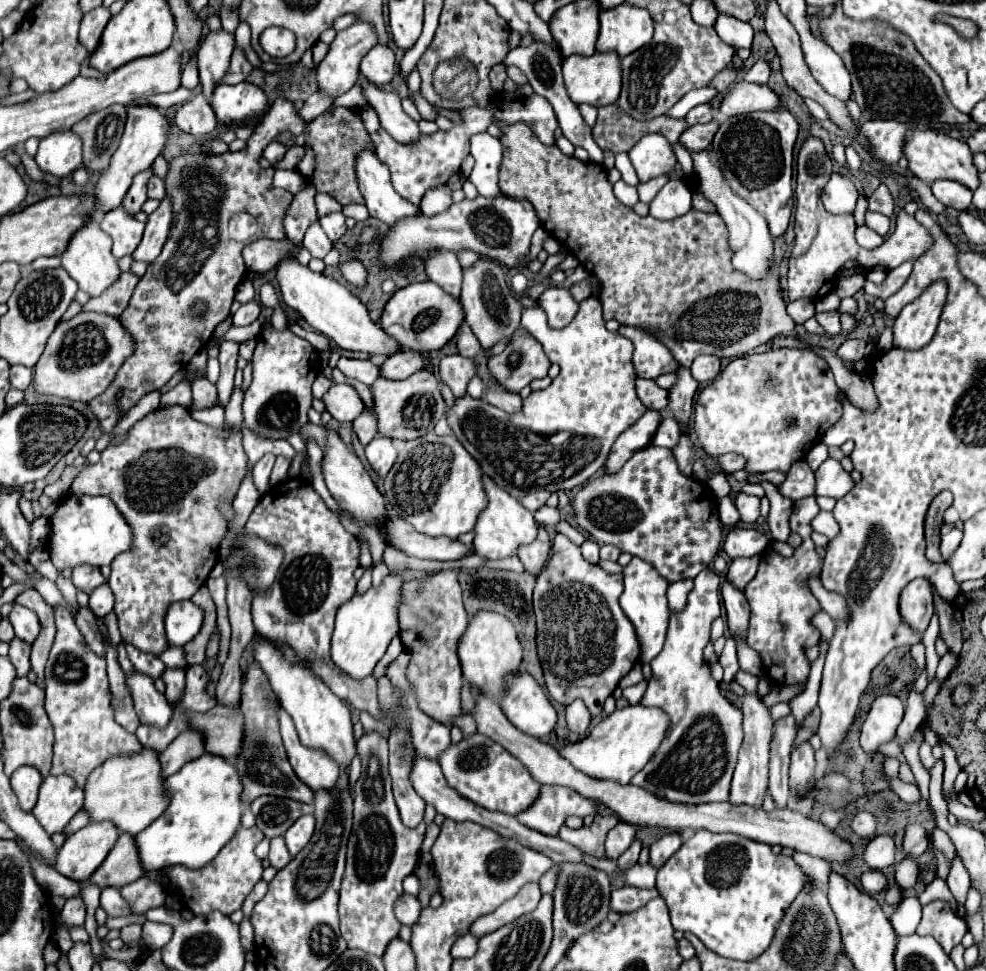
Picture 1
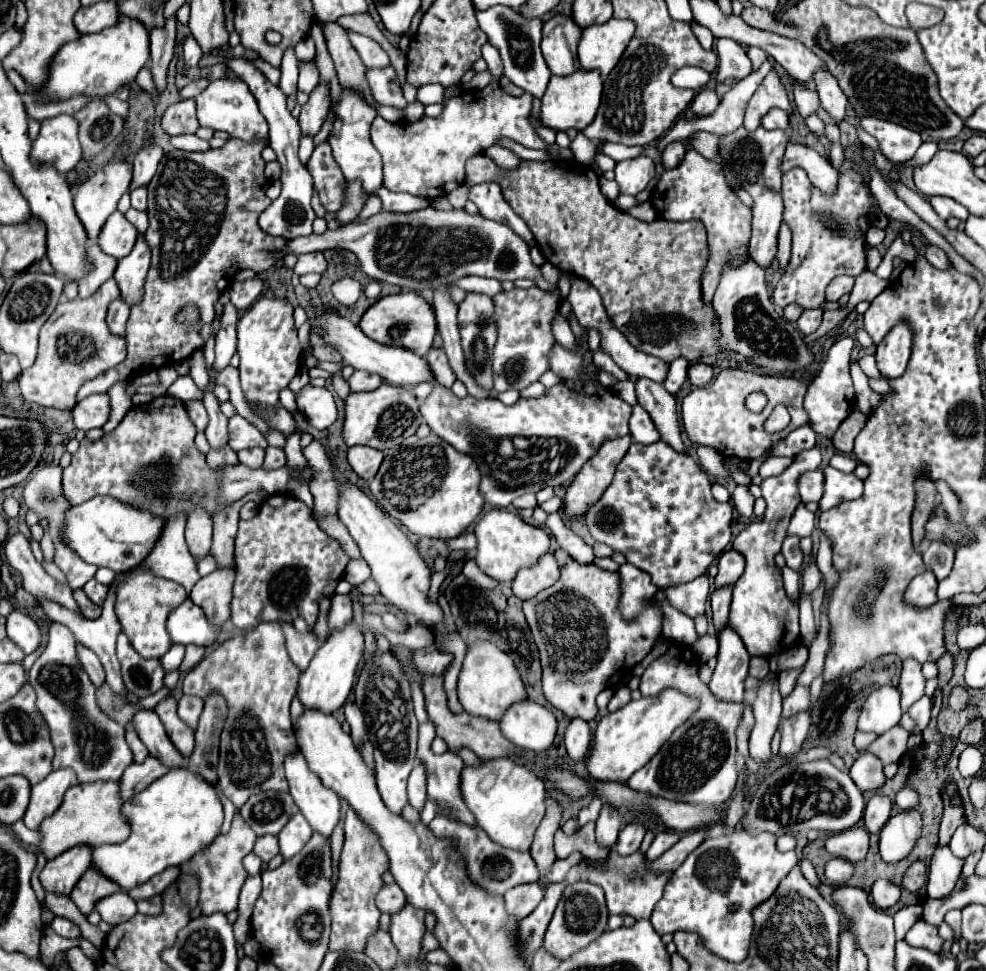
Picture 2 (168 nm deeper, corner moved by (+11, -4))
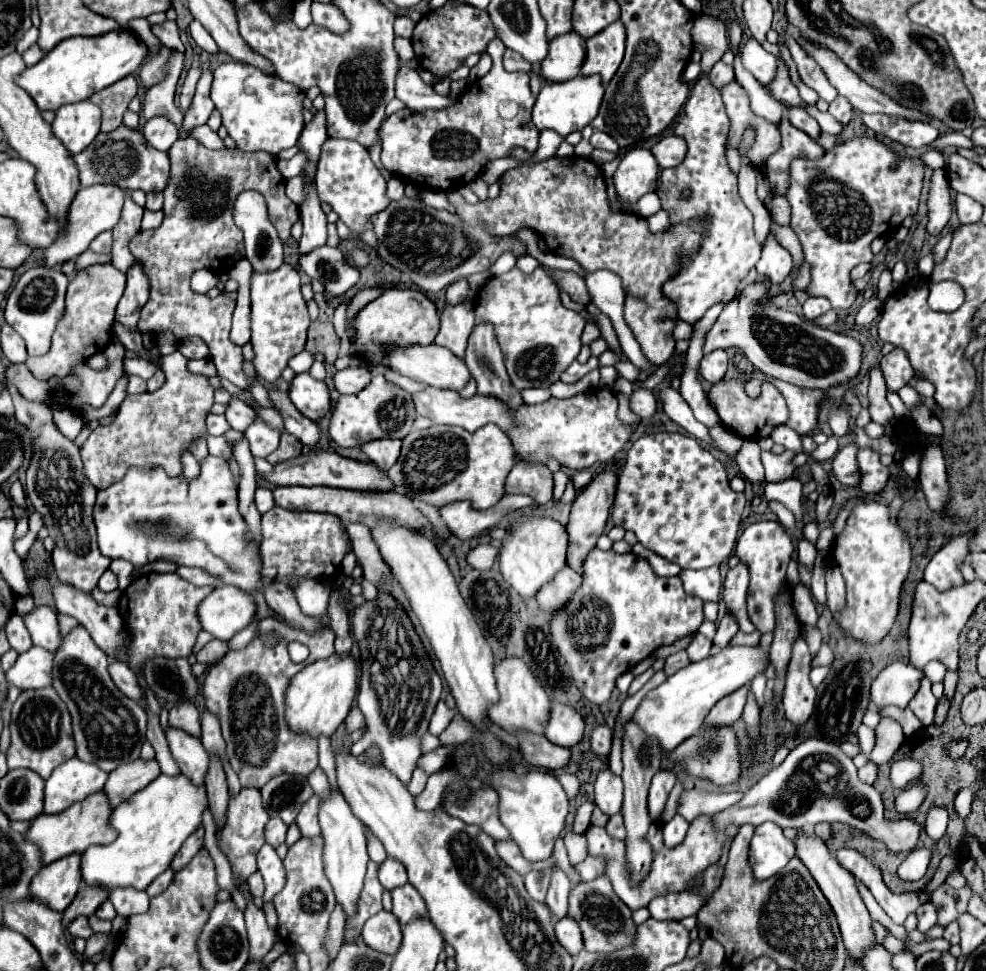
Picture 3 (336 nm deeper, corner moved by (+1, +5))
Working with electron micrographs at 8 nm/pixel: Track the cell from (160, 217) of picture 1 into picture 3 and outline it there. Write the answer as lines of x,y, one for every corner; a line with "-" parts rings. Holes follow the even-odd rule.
134,261
134,265
128,269
126,275
128,275
128,283
116,309
116,321
126,325
128,329
136,329
138,315
144,303
148,301
148,275
144,275
140,261

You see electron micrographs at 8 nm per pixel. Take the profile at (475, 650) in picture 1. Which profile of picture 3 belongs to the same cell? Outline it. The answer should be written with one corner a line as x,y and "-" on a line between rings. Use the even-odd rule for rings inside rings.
512,657
500,659
494,667
494,675
496,675
496,687
498,687
500,699
498,703
494,703
494,707
488,709
490,719
502,729
506,729
508,733
514,733
516,729
528,729
534,733
542,733
548,721
548,713
550,713
550,699
544,687
532,675
532,671
528,671
528,665

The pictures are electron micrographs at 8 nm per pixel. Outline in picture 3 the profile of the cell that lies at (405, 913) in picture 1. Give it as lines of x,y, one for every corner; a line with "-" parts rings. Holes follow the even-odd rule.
386,859
382,865
380,865
380,871
378,871
378,879
380,883
384,885
384,889
392,891
396,887
402,887
408,879
406,879
406,869
402,863
398,863
396,859

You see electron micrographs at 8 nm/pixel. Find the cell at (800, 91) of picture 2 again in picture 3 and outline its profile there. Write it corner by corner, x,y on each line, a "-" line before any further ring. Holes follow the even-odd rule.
782,33
782,37
784,37
784,41
786,41
786,45
792,53
792,59
796,63
796,69
798,69
798,75
800,75
802,83
808,85
810,89
814,89
820,95
820,99
824,99
828,103
834,101
838,91
828,83
822,69
812,61
810,55
806,55
806,51
796,43
796,39
792,39
790,33

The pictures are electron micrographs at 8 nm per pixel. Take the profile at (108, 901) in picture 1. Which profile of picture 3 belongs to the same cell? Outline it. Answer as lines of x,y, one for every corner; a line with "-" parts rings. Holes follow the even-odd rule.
122,887
116,891
110,891
108,897
120,917
130,917
134,913
148,911
150,897
146,891
132,891
132,887

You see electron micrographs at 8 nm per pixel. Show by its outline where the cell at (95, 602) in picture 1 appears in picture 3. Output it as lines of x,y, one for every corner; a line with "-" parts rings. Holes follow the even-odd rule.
104,571
104,575
102,575
100,581
98,581
98,587
100,587
102,591
114,591
114,589
118,587
116,575
114,575
112,571

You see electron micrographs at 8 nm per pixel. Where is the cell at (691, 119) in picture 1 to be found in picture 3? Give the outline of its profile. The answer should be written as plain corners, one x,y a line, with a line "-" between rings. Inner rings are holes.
718,61
718,63
712,67
712,71
708,73
708,79
710,79
710,83
712,83
718,91
722,91
722,87
726,87
728,83
734,81
734,69
728,67
728,65
724,65
722,61

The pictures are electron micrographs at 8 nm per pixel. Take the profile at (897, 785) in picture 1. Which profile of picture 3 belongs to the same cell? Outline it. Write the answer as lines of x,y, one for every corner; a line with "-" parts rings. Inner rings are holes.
868,761
864,767
858,769
858,777
862,781
866,781
866,783
874,783
874,779
878,777
878,765
872,763
872,761

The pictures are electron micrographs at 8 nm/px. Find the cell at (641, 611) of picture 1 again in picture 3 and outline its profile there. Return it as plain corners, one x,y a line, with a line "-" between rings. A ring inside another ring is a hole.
636,543
636,545
632,547
632,553
636,553
636,555
640,555
640,557
644,557
644,559
650,563
650,567
654,569
654,573
656,573
658,577
674,577
674,575
678,575
678,573
682,571
678,565
674,565
674,563
670,563
670,561
662,559
660,555
652,553
650,549
642,547
640,543

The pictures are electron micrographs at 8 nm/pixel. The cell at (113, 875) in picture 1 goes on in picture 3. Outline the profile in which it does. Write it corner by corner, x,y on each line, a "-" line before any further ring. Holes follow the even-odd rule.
80,887
76,899
70,903
70,907
64,911
62,921
72,921
78,915
92,915
102,905
102,901
108,899
108,891
96,891
96,887

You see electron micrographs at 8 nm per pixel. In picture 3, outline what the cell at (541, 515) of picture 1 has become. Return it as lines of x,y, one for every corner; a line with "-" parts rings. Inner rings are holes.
504,495
500,503
496,503
492,509
486,509
486,511
474,511
470,503
462,501
462,503
450,503
446,507
440,507
440,515
454,535
458,535
460,539
470,539
498,525
504,513
510,513
520,507
530,507
530,505
536,505
536,503
520,495

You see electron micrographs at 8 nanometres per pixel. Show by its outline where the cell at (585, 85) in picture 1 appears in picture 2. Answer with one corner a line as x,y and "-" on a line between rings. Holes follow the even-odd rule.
576,70
570,76
552,76
548,82
548,90
542,96
540,122
556,132
566,132
570,128
582,130
594,120
594,112
598,110
602,96
602,78
600,72
582,72

